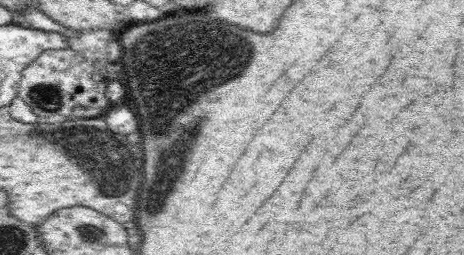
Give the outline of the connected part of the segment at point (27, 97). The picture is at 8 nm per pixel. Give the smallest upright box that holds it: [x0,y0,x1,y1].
[17,47,113,121]

